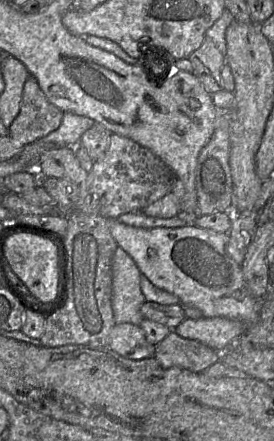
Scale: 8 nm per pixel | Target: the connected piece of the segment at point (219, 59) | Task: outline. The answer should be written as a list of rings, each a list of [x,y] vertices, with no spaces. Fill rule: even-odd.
[[[210,39],[188,57],[193,65],[193,74],[200,80],[205,90],[213,95],[222,88],[221,68],[226,63],[226,56]]]

